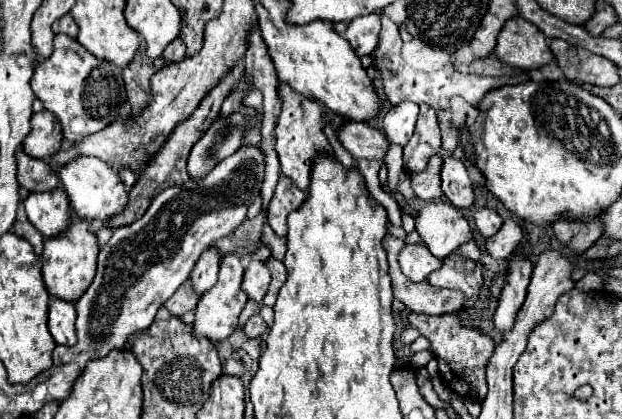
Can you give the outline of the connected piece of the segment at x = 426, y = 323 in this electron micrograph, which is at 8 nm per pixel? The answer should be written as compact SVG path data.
M411 313L409 323L411 323L411 327L417 327L421 331L421 335L431 341L431 351L437 355L437 361L439 361L441 379L445 377L445 383L459 395L463 395L467 399L483 401L483 397L487 395L485 369L487 369L487 363L495 349L493 339L483 335L479 329L463 327L455 313L431 315L431 317L421 315L421 313Z

